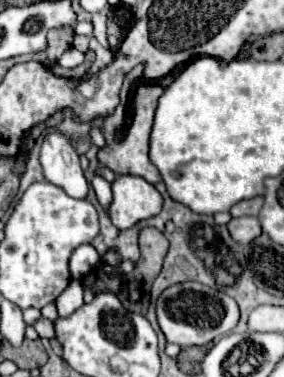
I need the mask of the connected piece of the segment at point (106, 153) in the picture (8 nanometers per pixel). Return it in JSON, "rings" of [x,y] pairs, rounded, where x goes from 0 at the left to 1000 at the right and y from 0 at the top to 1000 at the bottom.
{"rings":[[[514,223],[514,228],[479,233],[472,265],[465,265],[465,324],[458,324],[437,366],[423,377],[380,377],[373,371],[373,387],[345,398],[345,424],[359,440],[380,440],[401,462],[500,467],[528,488],[563,483],[563,462],[521,419],[521,366],[528,366],[528,345],[535,345],[535,313],[542,313],[549,271],[556,271],[570,244],[577,244],[577,233],[556,223]]]}

